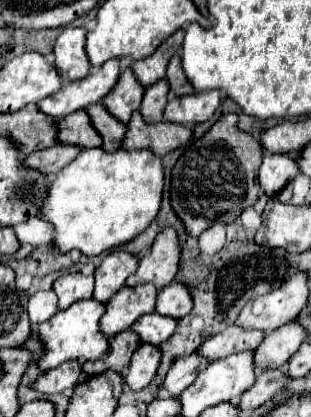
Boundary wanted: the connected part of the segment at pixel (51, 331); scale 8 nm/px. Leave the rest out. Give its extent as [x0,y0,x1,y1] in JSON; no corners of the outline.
[39,297,109,371]

